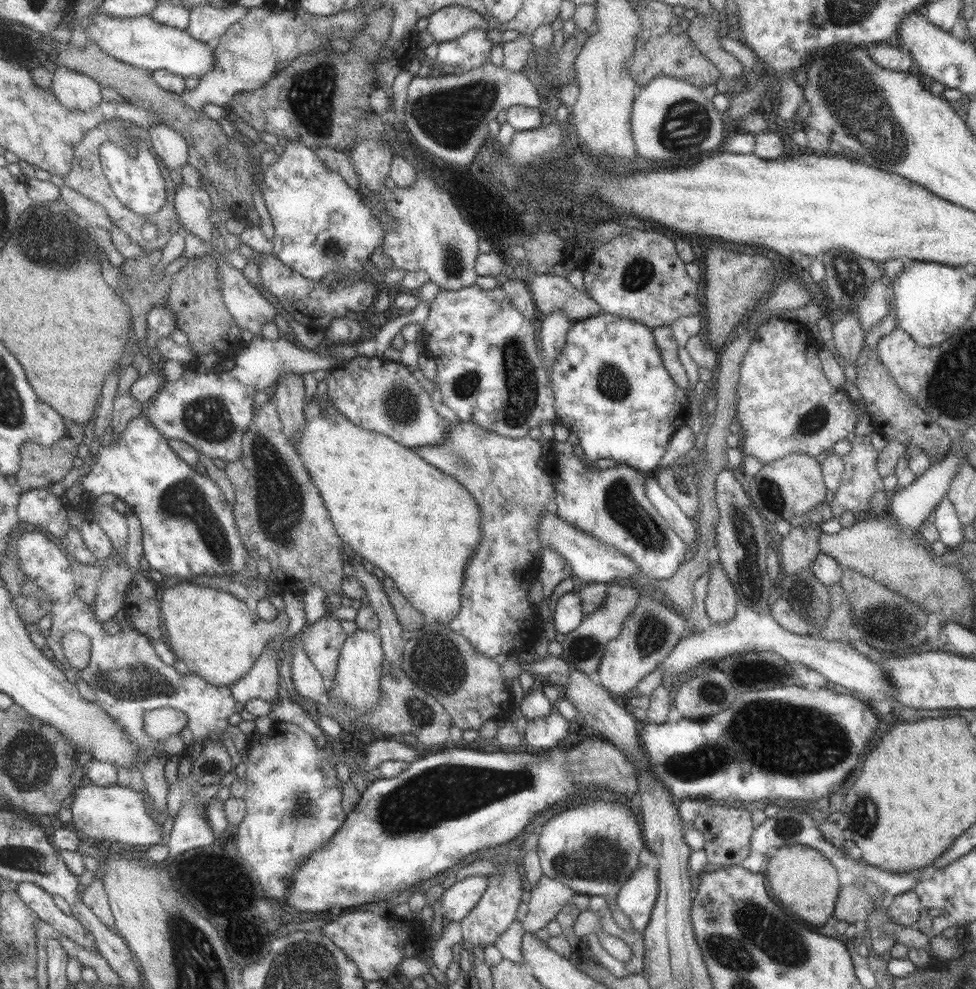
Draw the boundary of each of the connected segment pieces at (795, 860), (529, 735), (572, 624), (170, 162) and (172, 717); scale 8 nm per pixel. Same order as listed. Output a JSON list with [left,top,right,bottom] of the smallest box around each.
[[766,845,841,924],[523,710,569,748],[553,591,583,635],[147,123,188,169],[143,706,187,740]]

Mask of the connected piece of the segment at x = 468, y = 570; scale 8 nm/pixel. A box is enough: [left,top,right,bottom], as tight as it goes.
[413,421,555,658]

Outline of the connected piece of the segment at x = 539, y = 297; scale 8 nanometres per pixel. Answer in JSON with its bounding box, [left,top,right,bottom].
[528,272,601,323]

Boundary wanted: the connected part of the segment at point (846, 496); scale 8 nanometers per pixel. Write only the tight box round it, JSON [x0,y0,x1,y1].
[829,435,886,519]

